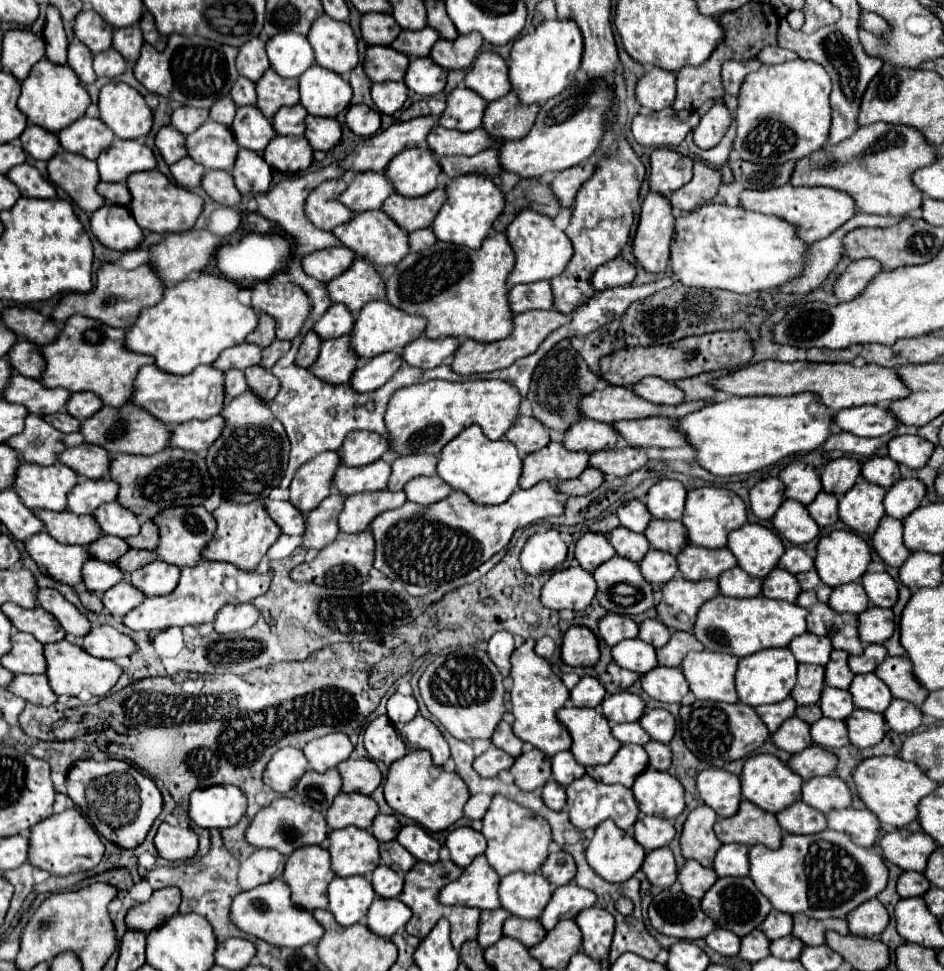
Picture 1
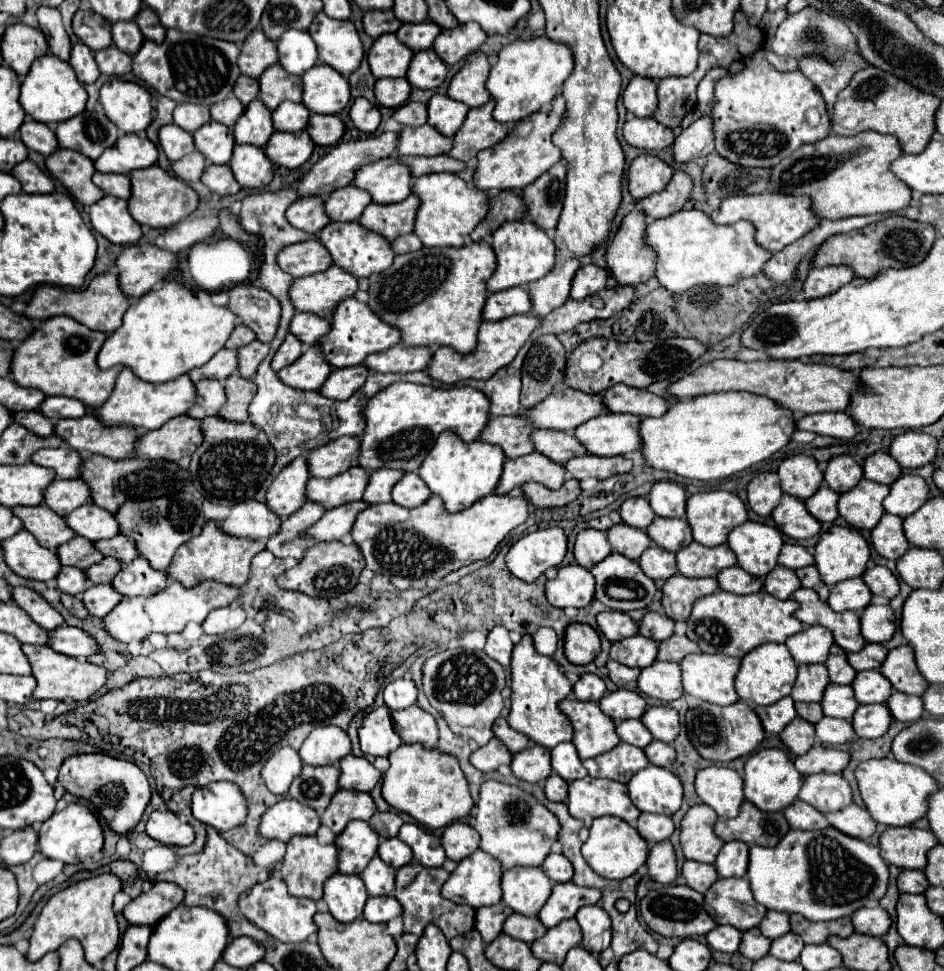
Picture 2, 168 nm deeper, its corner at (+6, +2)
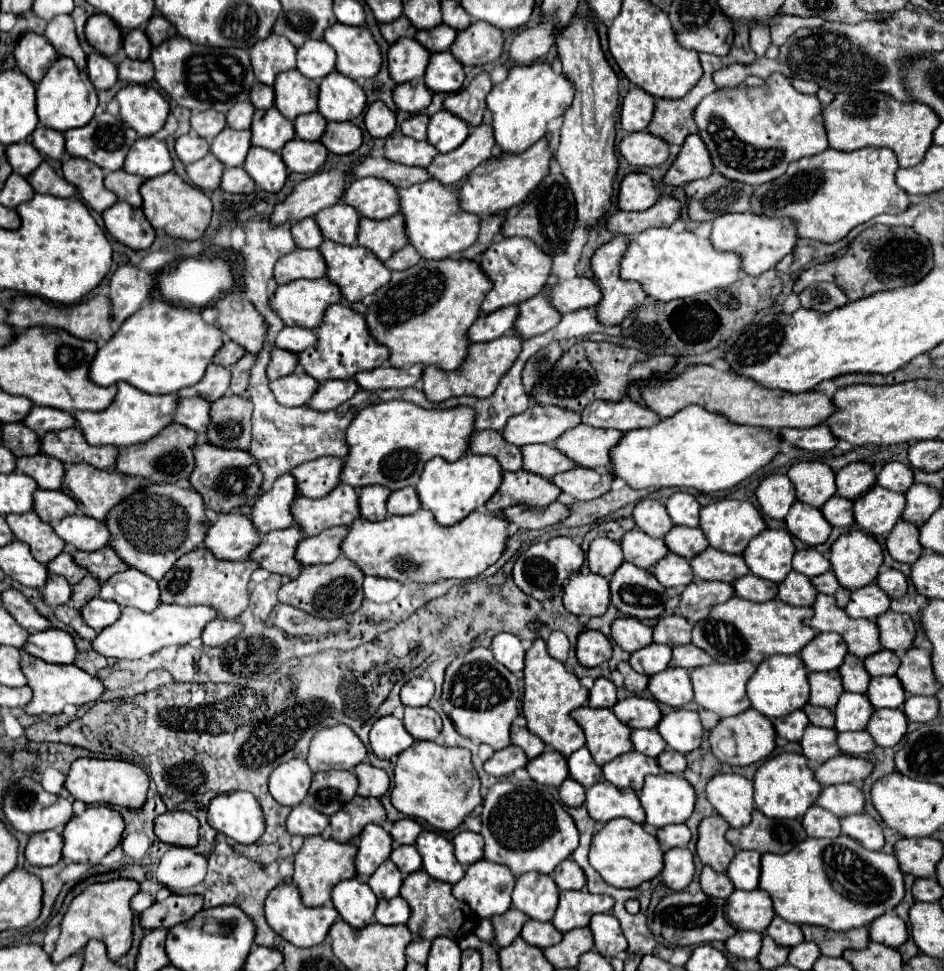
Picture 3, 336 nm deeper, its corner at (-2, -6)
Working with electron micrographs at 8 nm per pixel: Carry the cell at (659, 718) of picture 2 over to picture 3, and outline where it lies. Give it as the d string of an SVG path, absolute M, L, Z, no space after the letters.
M685 708L673 710L667 716L663 716L661 722L657 724L657 732L671 750L677 750L681 754L699 748L703 738L703 726L699 714Z

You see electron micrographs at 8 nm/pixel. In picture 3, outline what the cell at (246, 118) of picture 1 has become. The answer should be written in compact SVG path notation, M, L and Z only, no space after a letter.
M269 108L263 112L259 120L253 120L251 124L251 144L259 148L267 148L273 152L279 152L285 142L295 138L293 122L283 118L283 114L277 108Z

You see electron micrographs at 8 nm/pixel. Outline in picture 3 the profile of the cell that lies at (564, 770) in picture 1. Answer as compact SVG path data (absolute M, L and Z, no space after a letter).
M581 748L581 750L577 750L569 756L569 776L585 788L589 788L591 784L597 784L597 782L603 780L603 772L593 762L587 748Z

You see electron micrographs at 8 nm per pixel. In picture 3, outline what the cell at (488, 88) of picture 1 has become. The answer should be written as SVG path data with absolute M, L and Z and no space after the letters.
M479 72L467 88L459 90L457 94L449 94L445 98L443 106L445 106L445 110L463 118L467 124L477 126L487 112L485 96L491 92L491 88L493 88L491 76L487 72Z

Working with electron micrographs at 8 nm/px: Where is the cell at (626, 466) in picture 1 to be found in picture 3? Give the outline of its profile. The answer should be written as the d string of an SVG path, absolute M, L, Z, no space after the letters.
M573 468L569 472L561 472L553 476L553 482L567 494L575 496L577 500L593 500L611 490L615 476L613 472L599 474L591 468Z

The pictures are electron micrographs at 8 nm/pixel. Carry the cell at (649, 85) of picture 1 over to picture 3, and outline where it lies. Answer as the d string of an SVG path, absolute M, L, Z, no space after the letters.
M631 88L621 106L621 126L625 132L645 130L655 110L655 98L641 88Z

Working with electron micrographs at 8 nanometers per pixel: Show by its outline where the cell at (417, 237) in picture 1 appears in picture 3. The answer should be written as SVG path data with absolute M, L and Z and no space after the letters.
M407 244L407 246L401 248L399 252L395 252L385 264L387 264L387 268L391 268L391 270L403 270L403 268L415 266L419 260L421 260L419 252L417 252L411 244Z

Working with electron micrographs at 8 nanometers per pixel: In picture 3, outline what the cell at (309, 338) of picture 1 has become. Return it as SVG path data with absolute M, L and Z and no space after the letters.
M275 348L271 352L271 364L267 366L267 376L269 376L269 380L277 380L281 376L293 374L297 364L299 364L299 356L295 352L289 352L289 350L283 350L283 348Z

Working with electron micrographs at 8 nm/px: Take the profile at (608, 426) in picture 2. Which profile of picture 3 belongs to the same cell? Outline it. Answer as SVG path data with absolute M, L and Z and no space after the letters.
M579 424L577 428L567 430L567 434L563 434L555 442L555 448L559 448L563 454L575 460L577 466L597 470L609 468L611 450L615 448L615 444L619 444L621 438L623 432Z

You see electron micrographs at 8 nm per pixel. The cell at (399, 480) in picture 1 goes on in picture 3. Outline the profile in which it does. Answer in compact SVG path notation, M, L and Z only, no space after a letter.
M371 486L371 488L361 488L359 490L359 510L363 518L367 520L383 520L387 516L387 498L391 490L385 486Z

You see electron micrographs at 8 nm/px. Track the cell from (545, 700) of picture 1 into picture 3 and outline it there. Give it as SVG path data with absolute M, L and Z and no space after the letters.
M539 638L525 654L525 694L523 694L523 716L531 734L539 736L547 746L557 752L575 752L585 746L585 734L581 726L569 716L571 710L587 702L589 690L583 688L575 674L567 672L565 666L547 654L545 642Z

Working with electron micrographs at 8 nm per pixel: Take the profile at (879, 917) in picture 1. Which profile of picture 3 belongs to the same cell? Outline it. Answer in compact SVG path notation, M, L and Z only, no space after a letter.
M883 914L869 924L869 938L873 942L897 948L907 940L907 926L895 914Z

